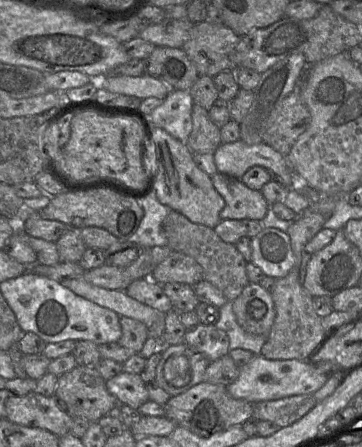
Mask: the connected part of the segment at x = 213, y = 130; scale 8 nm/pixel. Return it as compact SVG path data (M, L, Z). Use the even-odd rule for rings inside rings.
M194 104L192 108L192 130L186 141L193 153L213 153L222 143L220 126L210 118L208 111Z

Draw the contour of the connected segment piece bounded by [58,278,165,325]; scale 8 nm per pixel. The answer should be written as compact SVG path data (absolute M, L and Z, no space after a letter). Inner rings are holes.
M71 278L58 281L62 286L78 296L108 308L120 317L130 317L145 325L163 318L165 313L145 305L126 294L124 290L111 290L93 285L83 278Z

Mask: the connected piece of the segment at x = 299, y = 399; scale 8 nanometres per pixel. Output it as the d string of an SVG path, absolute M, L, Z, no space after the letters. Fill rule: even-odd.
M311 394L260 401L253 403L252 419L271 421L282 428L300 420L316 403Z

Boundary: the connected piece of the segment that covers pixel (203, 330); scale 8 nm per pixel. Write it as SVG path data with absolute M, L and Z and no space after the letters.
M198 324L188 329L184 335L184 343L204 354L209 361L229 354L229 338L225 331L215 325Z

